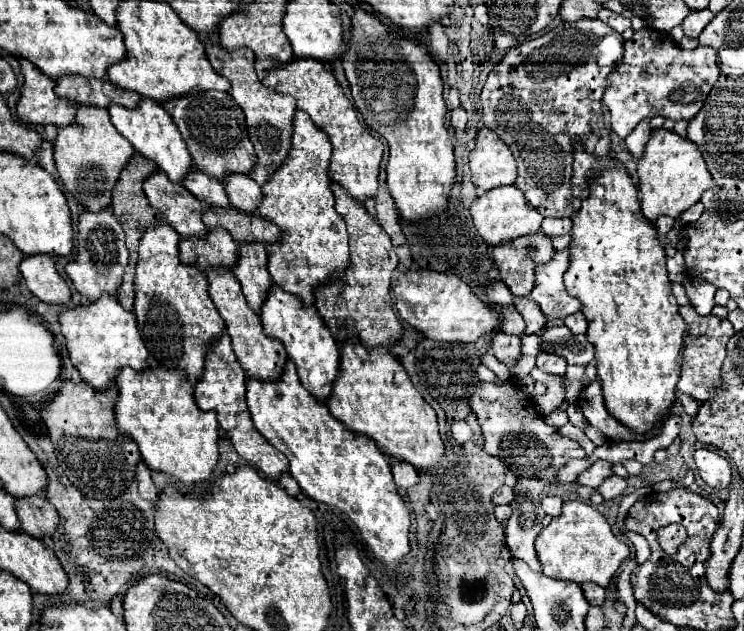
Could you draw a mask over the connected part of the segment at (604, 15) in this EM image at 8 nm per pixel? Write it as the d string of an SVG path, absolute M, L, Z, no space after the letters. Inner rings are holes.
M601 9L597 15L601 21L605 21L609 27L613 27L617 33L623 33L625 29L631 27L631 21L627 17L623 17L621 13L615 13L611 9Z

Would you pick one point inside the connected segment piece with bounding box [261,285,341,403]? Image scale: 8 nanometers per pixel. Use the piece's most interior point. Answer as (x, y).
(309, 344)

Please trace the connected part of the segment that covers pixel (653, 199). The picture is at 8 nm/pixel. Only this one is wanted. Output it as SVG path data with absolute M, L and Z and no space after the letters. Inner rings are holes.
M663 127L651 131L651 139L645 145L643 157L639 157L637 161L637 175L641 211L649 221L655 221L659 215L679 217L681 211L689 209L701 199L701 193L705 189L711 189L715 185L699 153L699 147L687 137L681 137L675 131L667 131Z

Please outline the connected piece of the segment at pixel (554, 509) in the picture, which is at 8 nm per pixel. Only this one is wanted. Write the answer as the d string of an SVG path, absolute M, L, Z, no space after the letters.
M543 497L541 503L543 503L543 509L547 515L551 515L551 517L561 515L561 505L563 505L561 497Z

